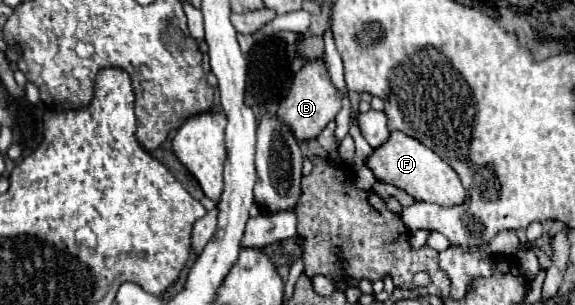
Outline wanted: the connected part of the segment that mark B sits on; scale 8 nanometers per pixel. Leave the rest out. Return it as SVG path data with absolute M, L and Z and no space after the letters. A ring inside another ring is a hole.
M313 60L313 62L307 62L295 74L291 90L289 90L287 98L281 102L281 106L277 110L277 118L291 128L293 136L299 142L307 142L307 140L315 138L327 126L327 122L337 116L339 108L341 108L341 94L331 84L327 66L321 60Z

